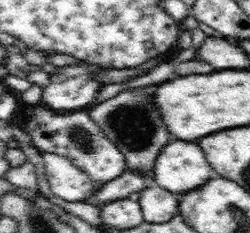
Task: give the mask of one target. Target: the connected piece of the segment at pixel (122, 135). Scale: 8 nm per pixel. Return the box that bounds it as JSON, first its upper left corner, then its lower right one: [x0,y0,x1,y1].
[87,84,172,175]

